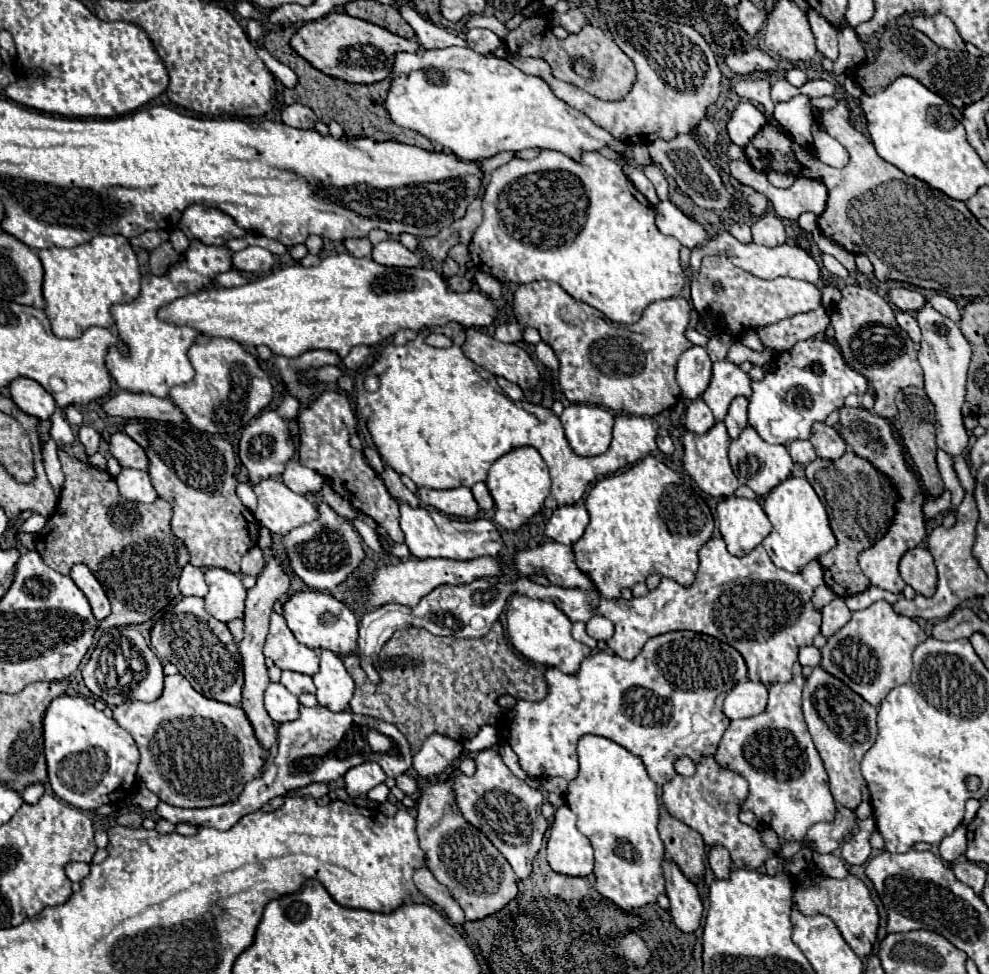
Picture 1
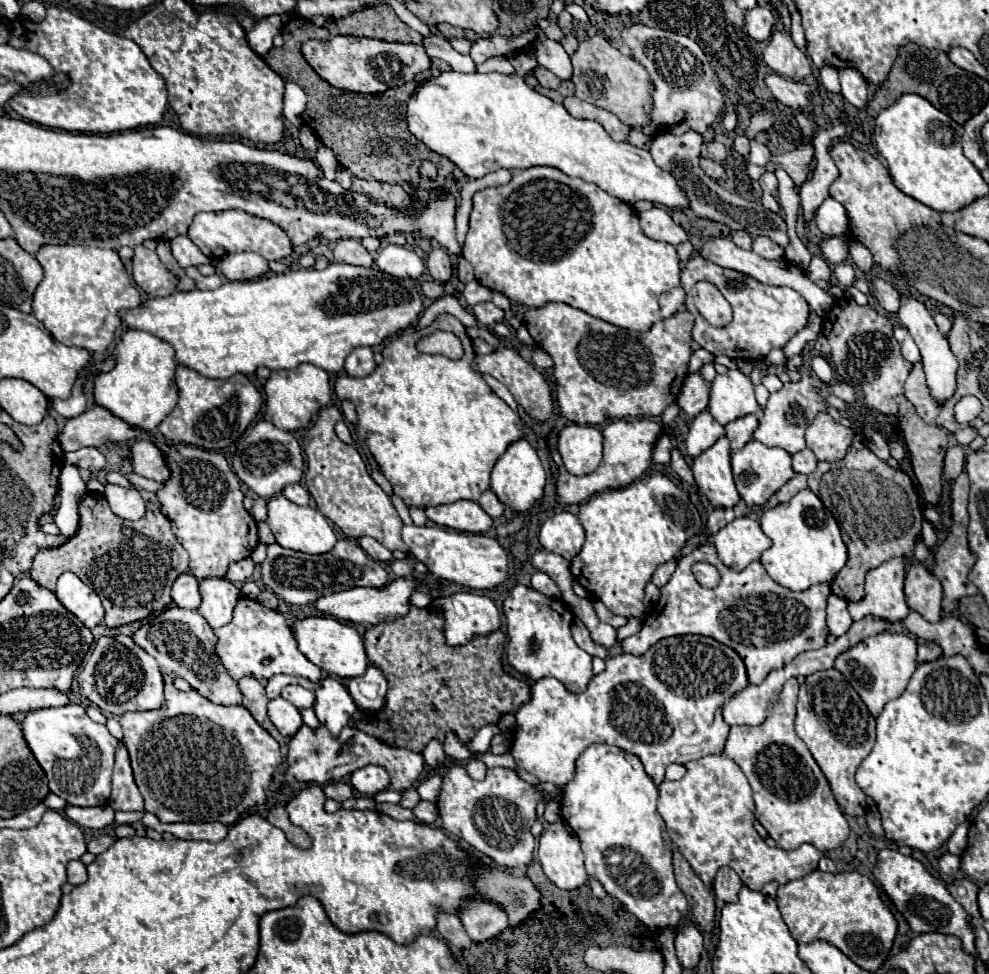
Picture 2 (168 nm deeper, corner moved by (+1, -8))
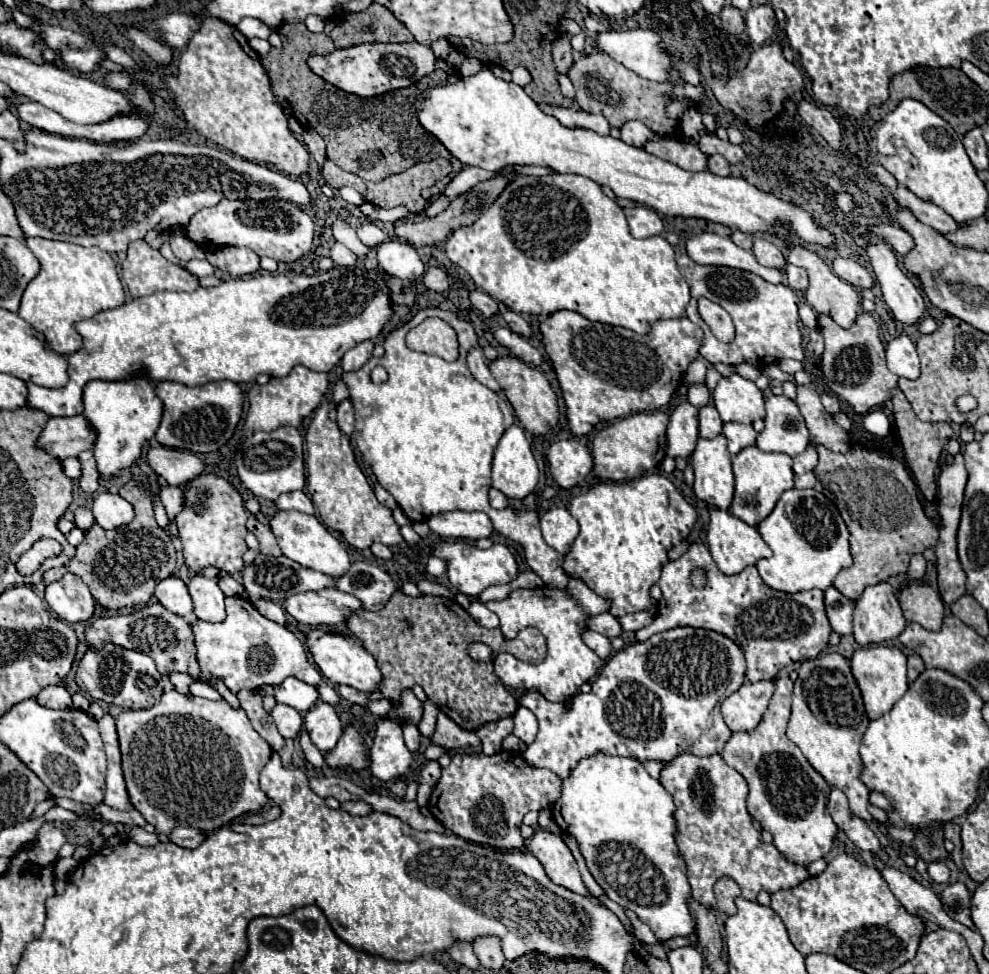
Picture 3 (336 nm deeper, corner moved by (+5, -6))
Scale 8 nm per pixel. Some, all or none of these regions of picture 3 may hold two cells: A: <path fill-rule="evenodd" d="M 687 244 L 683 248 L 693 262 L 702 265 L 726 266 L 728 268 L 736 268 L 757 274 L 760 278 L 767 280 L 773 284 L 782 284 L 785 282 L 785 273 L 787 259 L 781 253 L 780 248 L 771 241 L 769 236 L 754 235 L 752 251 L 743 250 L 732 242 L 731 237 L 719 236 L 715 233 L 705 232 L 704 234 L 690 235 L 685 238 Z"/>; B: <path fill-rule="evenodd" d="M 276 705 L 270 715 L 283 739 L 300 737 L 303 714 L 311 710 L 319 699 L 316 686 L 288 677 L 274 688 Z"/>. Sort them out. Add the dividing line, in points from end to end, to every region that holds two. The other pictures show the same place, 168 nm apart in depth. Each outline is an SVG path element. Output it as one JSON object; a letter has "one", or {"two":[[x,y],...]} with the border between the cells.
{"A":{"two":[[752,251],[754,257],[763,265],[774,267],[783,272]]},"B":{"two":[[276,703],[290,705],[302,714]]}}

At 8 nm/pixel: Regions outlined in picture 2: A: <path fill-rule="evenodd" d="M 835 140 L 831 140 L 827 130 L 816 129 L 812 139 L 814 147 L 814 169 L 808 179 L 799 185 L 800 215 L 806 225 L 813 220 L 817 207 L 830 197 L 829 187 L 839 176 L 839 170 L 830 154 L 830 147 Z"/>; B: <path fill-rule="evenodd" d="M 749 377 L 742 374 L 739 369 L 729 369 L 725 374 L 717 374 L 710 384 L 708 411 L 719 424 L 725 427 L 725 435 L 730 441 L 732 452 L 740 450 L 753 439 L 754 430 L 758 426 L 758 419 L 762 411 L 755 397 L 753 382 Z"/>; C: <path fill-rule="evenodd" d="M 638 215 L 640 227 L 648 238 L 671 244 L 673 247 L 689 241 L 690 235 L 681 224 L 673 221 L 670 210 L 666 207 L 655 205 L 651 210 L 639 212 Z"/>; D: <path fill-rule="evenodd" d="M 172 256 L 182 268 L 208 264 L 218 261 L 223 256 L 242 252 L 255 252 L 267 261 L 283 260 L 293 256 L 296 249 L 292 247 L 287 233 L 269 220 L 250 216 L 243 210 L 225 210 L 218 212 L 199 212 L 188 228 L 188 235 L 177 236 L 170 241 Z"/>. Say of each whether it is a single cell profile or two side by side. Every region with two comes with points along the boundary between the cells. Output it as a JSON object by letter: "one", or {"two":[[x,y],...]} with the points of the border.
{"A":"one","B":{"two":[[758,416],[755,413],[740,415],[724,426]]},"C":"one","D":{"two":[[188,235],[189,239],[210,260]]}}

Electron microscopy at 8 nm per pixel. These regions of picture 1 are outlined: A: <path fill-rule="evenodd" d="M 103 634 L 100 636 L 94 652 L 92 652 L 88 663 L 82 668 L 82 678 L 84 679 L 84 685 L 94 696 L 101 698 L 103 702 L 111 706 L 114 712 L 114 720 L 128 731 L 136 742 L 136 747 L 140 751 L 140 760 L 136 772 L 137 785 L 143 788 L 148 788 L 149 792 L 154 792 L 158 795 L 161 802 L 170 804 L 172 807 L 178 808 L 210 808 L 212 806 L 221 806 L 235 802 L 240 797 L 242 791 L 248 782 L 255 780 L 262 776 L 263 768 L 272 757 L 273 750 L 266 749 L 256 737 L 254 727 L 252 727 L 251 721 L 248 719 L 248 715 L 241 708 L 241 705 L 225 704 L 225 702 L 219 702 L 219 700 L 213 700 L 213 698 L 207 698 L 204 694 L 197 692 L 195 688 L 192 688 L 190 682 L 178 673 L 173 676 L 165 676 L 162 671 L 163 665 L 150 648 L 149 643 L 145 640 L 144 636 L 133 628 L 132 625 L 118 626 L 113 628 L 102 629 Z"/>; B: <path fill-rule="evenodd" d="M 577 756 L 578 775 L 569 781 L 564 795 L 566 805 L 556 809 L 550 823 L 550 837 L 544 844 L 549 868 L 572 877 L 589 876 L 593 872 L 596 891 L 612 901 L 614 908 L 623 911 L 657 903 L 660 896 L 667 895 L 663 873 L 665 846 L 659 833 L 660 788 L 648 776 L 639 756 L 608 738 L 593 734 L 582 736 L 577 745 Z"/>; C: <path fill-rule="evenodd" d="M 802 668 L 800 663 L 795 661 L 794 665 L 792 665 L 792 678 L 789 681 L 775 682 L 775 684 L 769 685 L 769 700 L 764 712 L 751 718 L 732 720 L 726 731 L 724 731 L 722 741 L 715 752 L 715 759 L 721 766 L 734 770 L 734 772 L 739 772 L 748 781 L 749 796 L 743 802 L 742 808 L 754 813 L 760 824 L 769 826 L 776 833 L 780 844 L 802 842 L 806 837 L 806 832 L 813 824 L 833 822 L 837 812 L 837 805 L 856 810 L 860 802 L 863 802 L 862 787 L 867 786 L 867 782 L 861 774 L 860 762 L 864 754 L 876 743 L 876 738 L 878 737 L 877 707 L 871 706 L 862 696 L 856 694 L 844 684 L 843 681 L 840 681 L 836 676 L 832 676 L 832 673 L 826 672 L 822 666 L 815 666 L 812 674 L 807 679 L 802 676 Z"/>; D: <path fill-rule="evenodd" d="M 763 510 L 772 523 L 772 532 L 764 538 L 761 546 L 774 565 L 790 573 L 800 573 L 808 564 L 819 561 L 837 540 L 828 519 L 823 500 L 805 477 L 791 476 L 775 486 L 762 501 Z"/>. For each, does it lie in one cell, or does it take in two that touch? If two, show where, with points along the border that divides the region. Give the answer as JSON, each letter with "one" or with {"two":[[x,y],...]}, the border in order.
{"A":{"two":[[165,676],[163,689],[157,698],[151,701],[124,701],[112,708]]},"B":{"two":[[567,804],[576,817],[577,829],[591,846],[593,871]]},"C":{"two":[[806,679],[801,691],[803,719],[827,773],[829,792],[837,804]]},"D":"one"}

